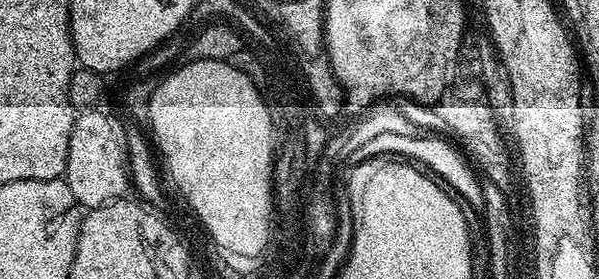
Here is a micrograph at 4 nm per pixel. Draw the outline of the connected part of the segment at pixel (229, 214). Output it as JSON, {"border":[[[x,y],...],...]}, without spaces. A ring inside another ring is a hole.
{"border":[[[197,61],[189,62],[176,68],[168,79],[161,81],[153,91],[149,104],[148,122],[152,126],[151,137],[154,139],[155,149],[159,157],[164,157],[168,165],[168,174],[172,182],[184,193],[184,198],[189,202],[193,214],[203,214],[206,228],[210,228],[210,236],[220,238],[224,246],[232,246],[239,253],[253,253],[260,246],[260,230],[266,230],[268,224],[268,152],[266,152],[266,138],[264,138],[264,118],[260,118],[260,102],[263,99],[256,86],[238,68],[228,66],[224,62]]]}

